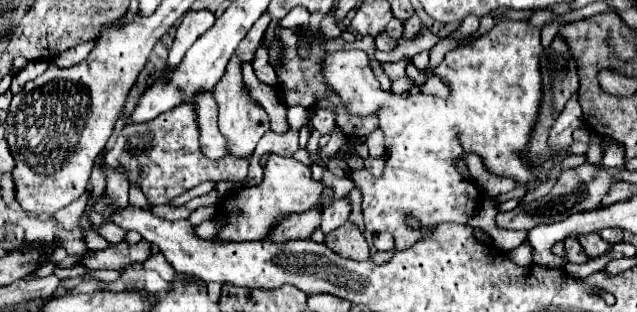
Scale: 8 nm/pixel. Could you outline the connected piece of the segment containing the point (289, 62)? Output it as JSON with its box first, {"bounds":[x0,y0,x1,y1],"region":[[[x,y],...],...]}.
{"bounds":[270,26,390,112],"region":[[[276,26],[276,34],[278,34],[278,42],[282,42],[284,46],[284,62],[282,66],[278,66],[278,46],[274,46],[270,50],[270,64],[274,66],[276,74],[278,74],[278,84],[282,86],[282,98],[284,98],[284,104],[286,106],[294,106],[294,104],[300,104],[308,110],[314,110],[314,108],[332,108],[334,112],[340,112],[344,106],[340,104],[340,98],[336,98],[336,94],[332,92],[332,88],[328,88],[328,84],[324,84],[324,72],[322,72],[322,58],[328,54],[328,52],[340,52],[340,50],[352,50],[352,48],[362,48],[364,52],[368,52],[368,58],[370,58],[370,64],[372,64],[372,72],[376,72],[376,78],[378,82],[382,84],[384,90],[390,90],[390,78],[382,72],[380,68],[380,62],[374,58],[374,38],[364,38],[364,40],[356,40],[356,42],[344,42],[344,38],[332,38],[328,42],[320,42],[318,36],[310,36],[312,40],[312,54],[308,60],[300,60],[296,56],[296,42],[300,40],[300,34],[296,30],[280,30]]]}

